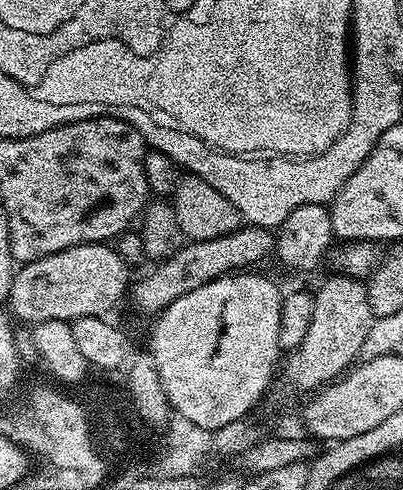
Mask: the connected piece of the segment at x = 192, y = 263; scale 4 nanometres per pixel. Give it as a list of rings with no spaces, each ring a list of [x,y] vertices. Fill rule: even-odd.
[[[245,224],[238,231],[224,235],[218,239],[202,239],[201,241],[188,241],[170,259],[159,262],[149,277],[133,284],[130,289],[130,301],[140,313],[158,315],[174,299],[182,299],[190,291],[198,291],[206,283],[219,277],[226,277],[229,273],[238,273],[251,270],[259,261],[273,256],[276,239],[273,230],[264,229],[261,225]]]

